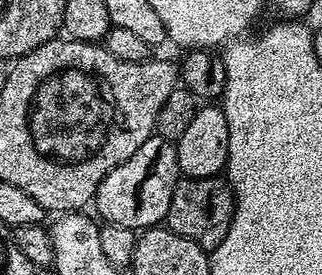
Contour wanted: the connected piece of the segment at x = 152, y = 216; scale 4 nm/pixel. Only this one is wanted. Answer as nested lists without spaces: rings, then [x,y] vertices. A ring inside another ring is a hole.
[[[152,136],[129,156],[120,166],[114,166],[97,188],[93,206],[99,209],[104,223],[124,226],[136,232],[155,228],[166,219],[169,200],[173,200],[173,188],[181,175],[177,164],[175,143],[158,136]]]

